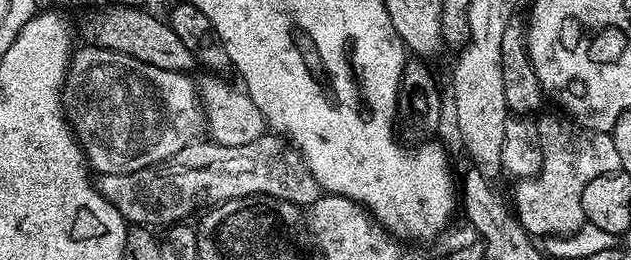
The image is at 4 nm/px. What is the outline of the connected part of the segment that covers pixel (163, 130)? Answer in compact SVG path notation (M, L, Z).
M91 43L88 49L76 48L71 54L71 63L67 66L63 83L63 108L67 111L70 126L75 130L75 136L79 138L83 146L83 153L87 156L87 164L96 174L100 173L128 173L129 171L141 171L141 167L149 167L158 161L169 159L181 151L181 147L190 145L204 132L204 108L200 100L196 82L186 73L177 71L165 71L161 67L153 67L149 63L141 63L141 59L133 59L124 53L118 53L112 49L101 49L98 44Z

